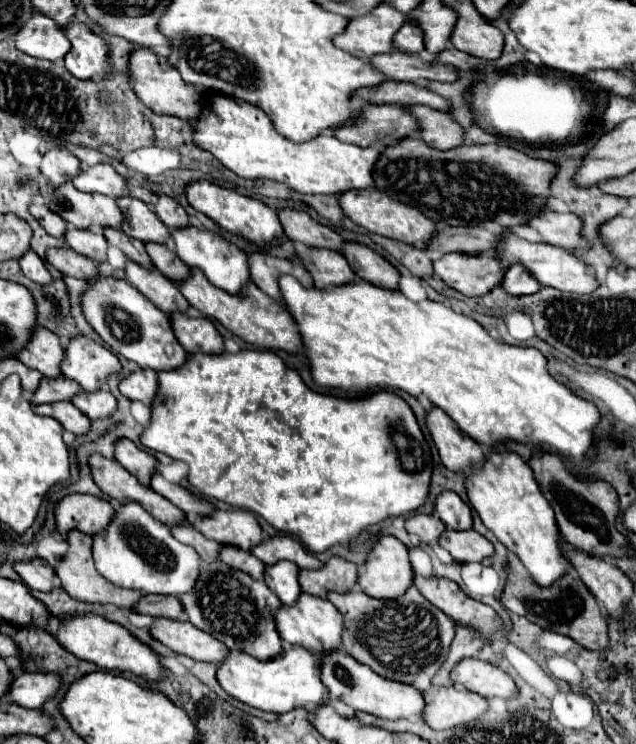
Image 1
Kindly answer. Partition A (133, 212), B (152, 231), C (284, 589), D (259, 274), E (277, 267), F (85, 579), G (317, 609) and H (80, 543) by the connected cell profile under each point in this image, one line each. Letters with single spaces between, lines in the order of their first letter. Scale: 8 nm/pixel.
A B
C
D E
F H
G

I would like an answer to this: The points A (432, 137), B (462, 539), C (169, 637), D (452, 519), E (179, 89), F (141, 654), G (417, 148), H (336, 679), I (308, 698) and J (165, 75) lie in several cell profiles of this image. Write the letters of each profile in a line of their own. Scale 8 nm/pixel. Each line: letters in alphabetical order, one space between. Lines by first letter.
A
B
C
D
E J
F
G
H
I

